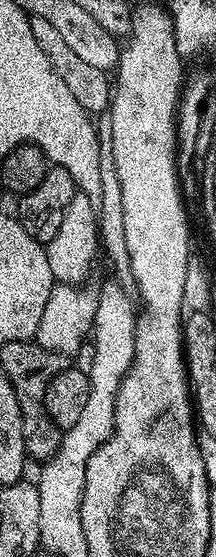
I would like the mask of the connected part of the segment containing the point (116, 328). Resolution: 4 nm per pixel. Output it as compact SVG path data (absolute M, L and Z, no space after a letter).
M109 277L97 291L97 312L94 314L91 342L93 353L87 365L90 377L88 403L80 414L80 420L62 434L57 451L46 460L36 478L41 504L41 522L39 540L55 539L55 535L77 535L82 537L80 505L83 500L85 469L89 457L103 444L115 428L115 399L121 381L132 365L135 356L135 320L136 308L133 309L126 286L116 277Z

